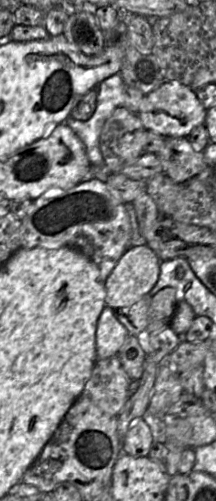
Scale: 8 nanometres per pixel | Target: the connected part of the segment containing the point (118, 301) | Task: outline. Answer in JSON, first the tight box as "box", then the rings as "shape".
{"box":[104,244,160,307],"shape":[[[147,244],[129,247],[104,282],[105,306],[127,307],[146,296],[159,279],[160,262]]]}

